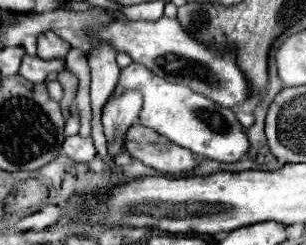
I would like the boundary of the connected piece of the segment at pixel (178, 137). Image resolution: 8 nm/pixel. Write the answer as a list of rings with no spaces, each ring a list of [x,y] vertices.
[[[131,62],[127,68],[121,70],[119,82],[111,96],[121,96],[127,90],[139,90],[143,94],[143,110],[137,118],[137,124],[155,130],[161,136],[167,136],[171,142],[191,148],[197,156],[219,160],[219,162],[237,162],[247,156],[247,136],[243,134],[241,124],[237,122],[233,110],[191,92],[191,88],[183,84],[173,84],[163,80],[161,76],[153,74],[143,64]]]

